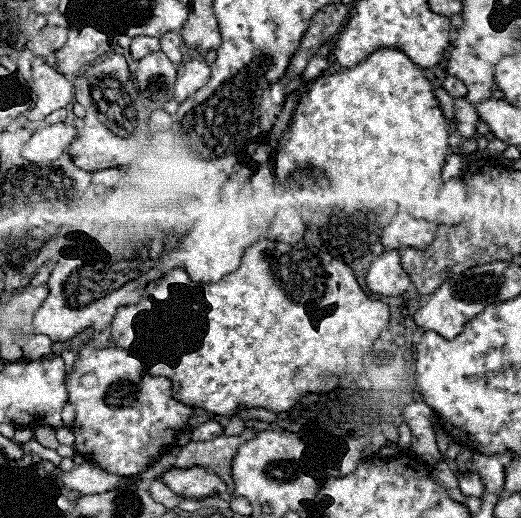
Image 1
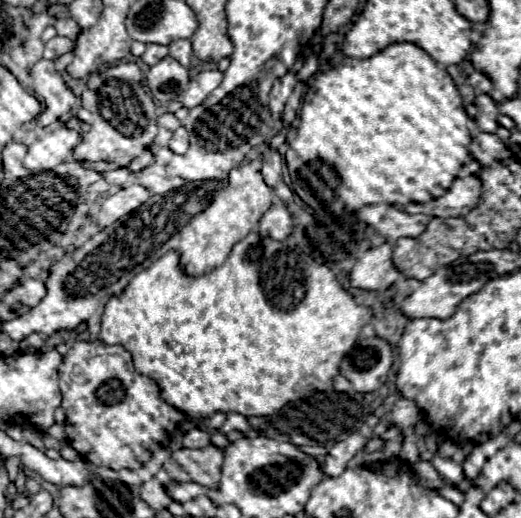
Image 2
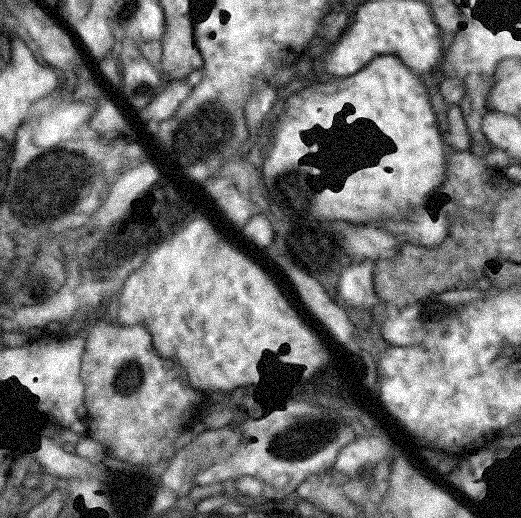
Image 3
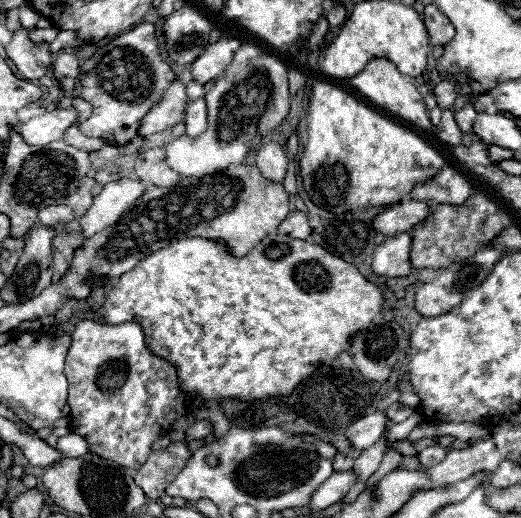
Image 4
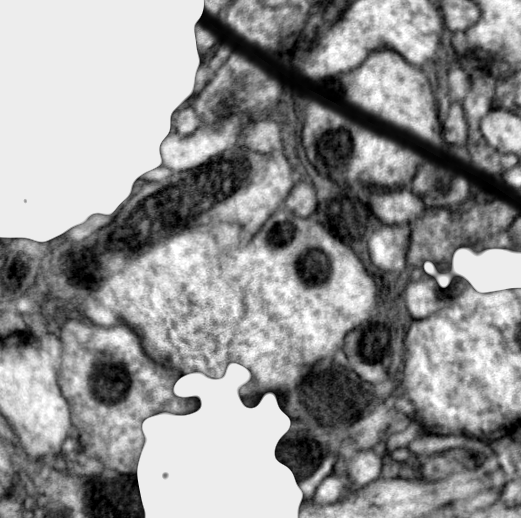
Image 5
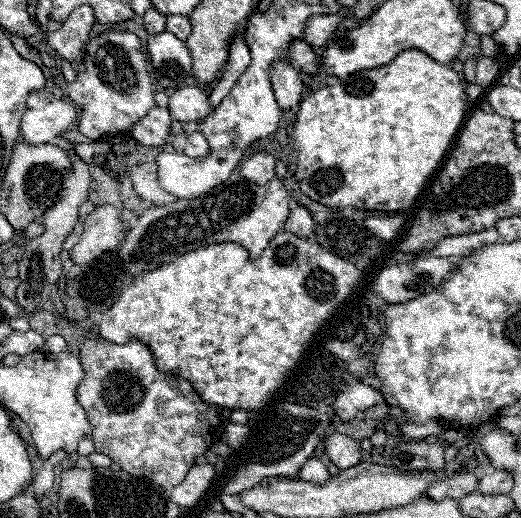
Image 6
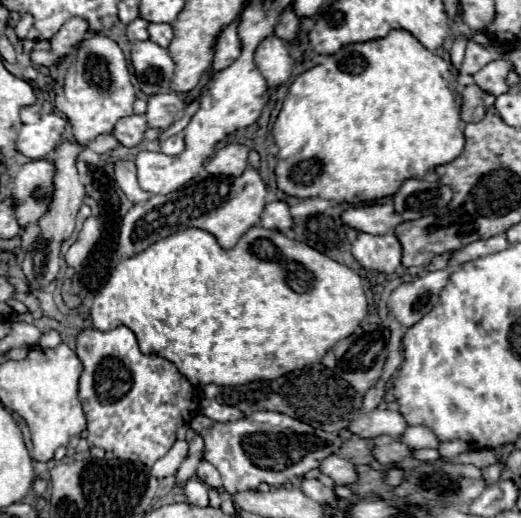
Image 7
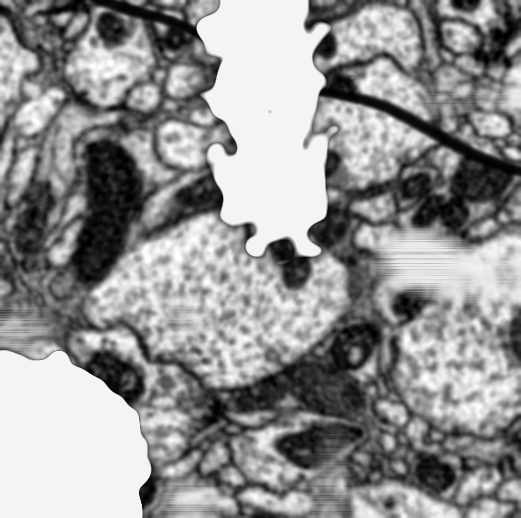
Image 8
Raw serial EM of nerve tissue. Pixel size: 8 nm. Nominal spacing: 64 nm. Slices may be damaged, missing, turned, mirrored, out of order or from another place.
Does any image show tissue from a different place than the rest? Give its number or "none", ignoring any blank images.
none

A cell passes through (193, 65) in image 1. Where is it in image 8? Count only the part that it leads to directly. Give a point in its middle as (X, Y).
(185, 81)

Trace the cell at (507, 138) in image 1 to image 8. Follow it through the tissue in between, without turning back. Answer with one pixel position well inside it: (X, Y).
(491, 125)

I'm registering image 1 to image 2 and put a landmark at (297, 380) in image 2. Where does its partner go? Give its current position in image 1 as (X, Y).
(318, 369)

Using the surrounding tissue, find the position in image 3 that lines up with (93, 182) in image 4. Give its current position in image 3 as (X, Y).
(102, 180)

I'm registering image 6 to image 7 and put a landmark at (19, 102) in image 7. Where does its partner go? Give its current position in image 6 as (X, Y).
(27, 84)

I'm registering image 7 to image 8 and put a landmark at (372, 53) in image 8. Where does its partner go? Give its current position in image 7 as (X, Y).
(387, 24)

